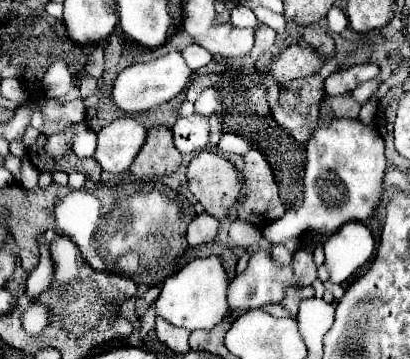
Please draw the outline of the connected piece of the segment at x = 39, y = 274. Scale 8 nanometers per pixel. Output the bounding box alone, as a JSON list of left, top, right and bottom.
[27,236,53,302]

